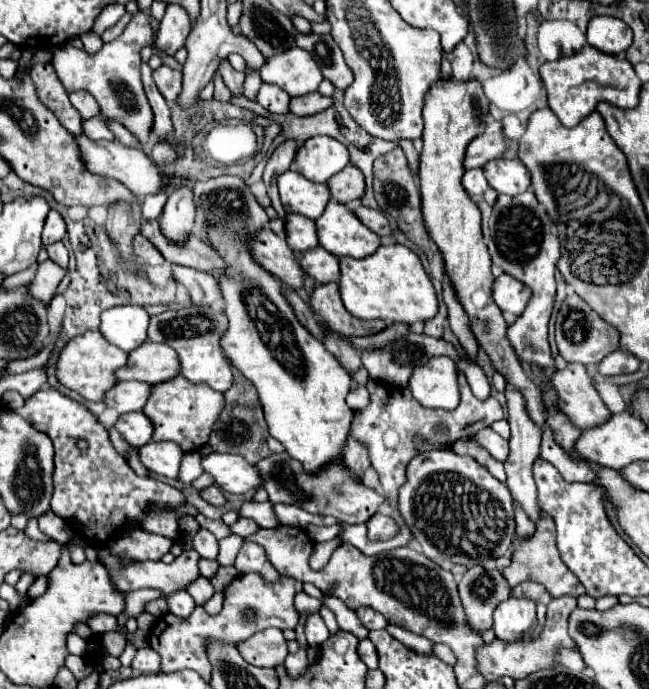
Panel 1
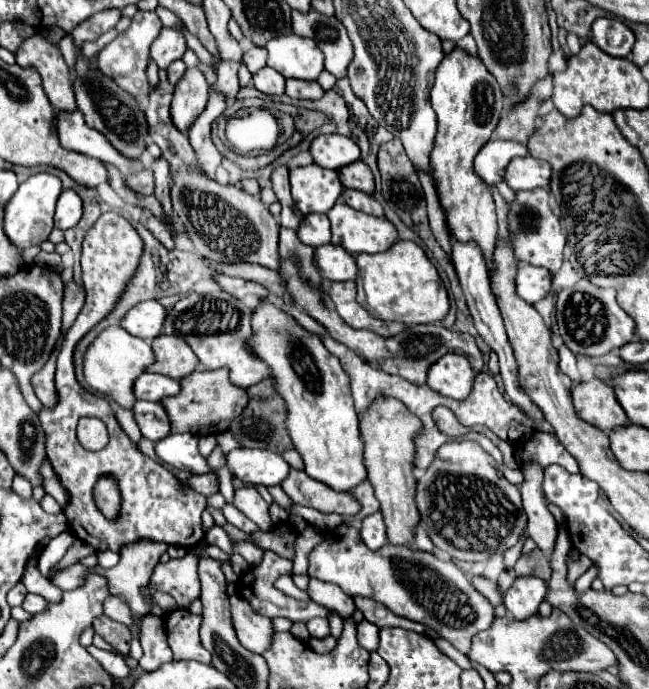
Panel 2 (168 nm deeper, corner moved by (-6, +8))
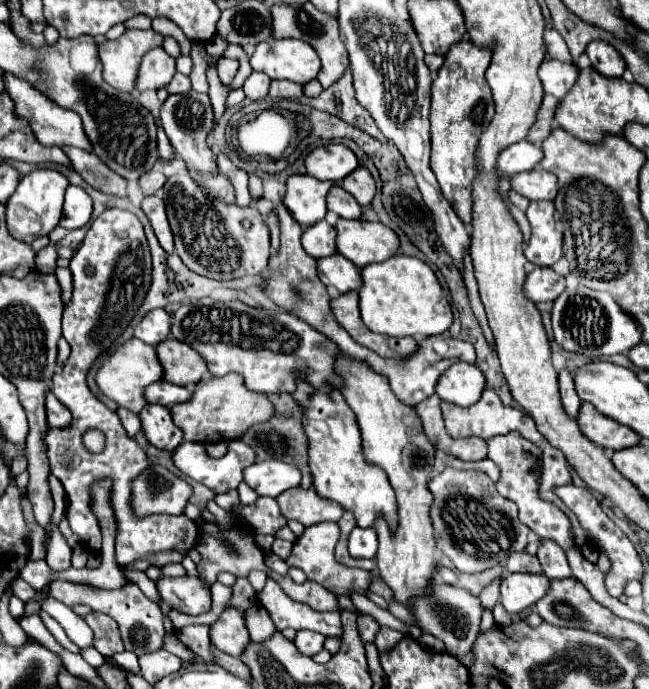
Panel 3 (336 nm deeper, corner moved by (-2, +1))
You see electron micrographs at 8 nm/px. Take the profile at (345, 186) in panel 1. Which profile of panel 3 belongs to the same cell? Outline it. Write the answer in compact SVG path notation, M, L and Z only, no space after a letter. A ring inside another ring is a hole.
M364 166L356 168L350 176L346 176L346 178L340 182L340 186L342 186L346 192L350 192L360 206L368 206L368 204L372 202L374 194L376 194L376 182L374 182L372 174L370 174Z

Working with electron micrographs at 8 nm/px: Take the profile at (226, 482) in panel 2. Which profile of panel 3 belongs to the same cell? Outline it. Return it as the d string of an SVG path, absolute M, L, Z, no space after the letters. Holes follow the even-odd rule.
M229 440L228 452L222 458L210 458L206 454L204 444L192 444L192 442L182 442L176 450L174 450L174 464L190 478L206 484L208 488L212 488L216 494L220 492L228 492L238 488L238 484L242 482L242 472L244 468L248 468L248 464L254 464L256 454L252 452L252 448L248 448L248 444L244 444L242 440Z

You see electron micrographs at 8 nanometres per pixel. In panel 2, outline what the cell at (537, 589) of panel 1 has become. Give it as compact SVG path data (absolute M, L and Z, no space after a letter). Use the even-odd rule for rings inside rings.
M534 549L528 555L520 555L520 559L514 565L514 573L516 577L540 577L544 581L550 581L552 569L550 569L550 557L546 553L542 553L540 549Z

